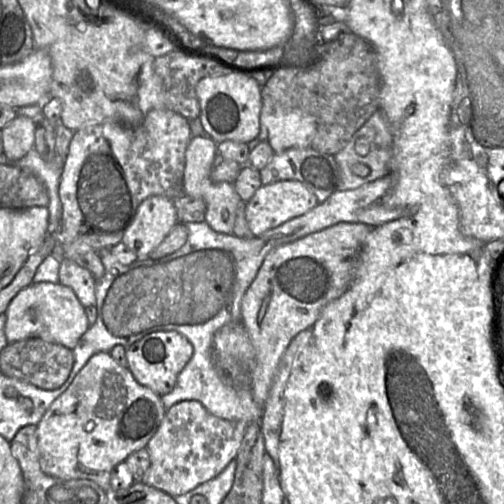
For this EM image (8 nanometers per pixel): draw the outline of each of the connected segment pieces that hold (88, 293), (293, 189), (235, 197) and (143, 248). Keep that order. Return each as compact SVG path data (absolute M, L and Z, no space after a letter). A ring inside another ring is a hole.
M64 259L59 269L59 283L70 287L84 308L96 306L96 280L87 269Z
M296 180L262 185L246 202L245 216L251 232L259 236L284 222L299 217L318 203L317 197Z
M193 136L185 153L183 175L183 192L194 198L201 198L206 203L205 222L218 233L233 234L238 206L242 199L233 183L213 182L210 178L214 159L217 154L217 143L208 136Z
M158 195L148 197L137 208L121 242L137 255L137 261L145 260L177 223L172 200Z

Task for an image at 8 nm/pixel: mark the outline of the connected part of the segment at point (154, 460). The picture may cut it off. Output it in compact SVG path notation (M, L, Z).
M181 401L173 405L166 410L158 429L146 445L150 455L150 467L144 474L141 483L162 490L172 497L187 493L220 474L230 461L236 459L246 427L243 423L212 415L198 401Z

